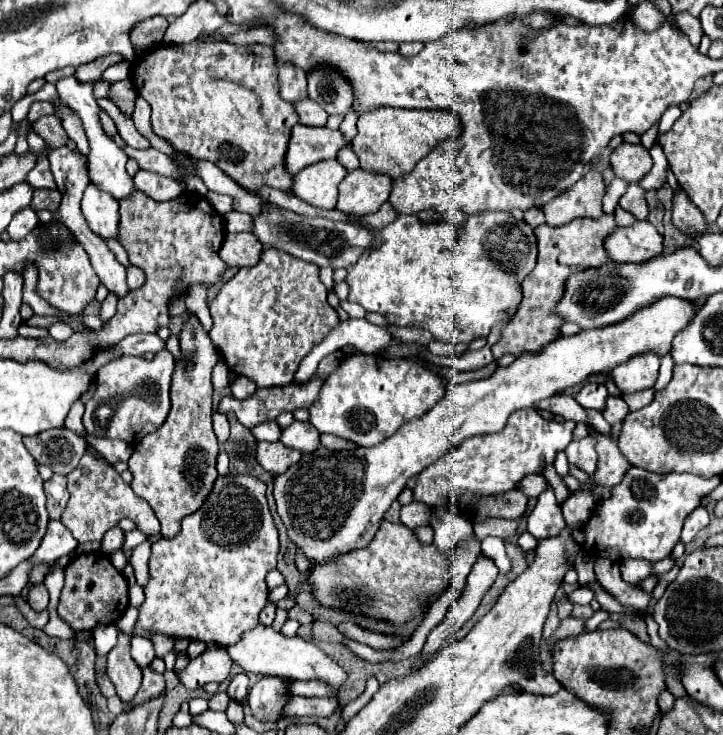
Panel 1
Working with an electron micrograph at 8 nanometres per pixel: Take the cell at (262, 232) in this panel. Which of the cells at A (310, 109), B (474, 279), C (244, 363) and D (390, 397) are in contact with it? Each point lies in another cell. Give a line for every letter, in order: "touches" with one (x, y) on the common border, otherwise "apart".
A: apart
B: touches (363, 251)
C: touches (292, 256)
D: apart

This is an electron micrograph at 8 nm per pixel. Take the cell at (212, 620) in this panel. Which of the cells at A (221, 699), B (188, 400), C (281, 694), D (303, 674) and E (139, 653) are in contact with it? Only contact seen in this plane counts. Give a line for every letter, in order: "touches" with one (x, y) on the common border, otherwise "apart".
A: apart
B: touches (193, 511)
C: apart
D: touches (242, 635)
E: touches (141, 636)

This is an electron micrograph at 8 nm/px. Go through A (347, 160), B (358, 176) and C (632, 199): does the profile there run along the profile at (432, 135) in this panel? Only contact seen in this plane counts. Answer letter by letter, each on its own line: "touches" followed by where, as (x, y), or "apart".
A: touches (355, 155)
B: touches (376, 171)
C: apart

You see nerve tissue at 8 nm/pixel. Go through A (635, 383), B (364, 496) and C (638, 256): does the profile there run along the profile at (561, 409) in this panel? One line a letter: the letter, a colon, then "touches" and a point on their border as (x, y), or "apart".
A: apart
B: touches (547, 398)
C: apart

